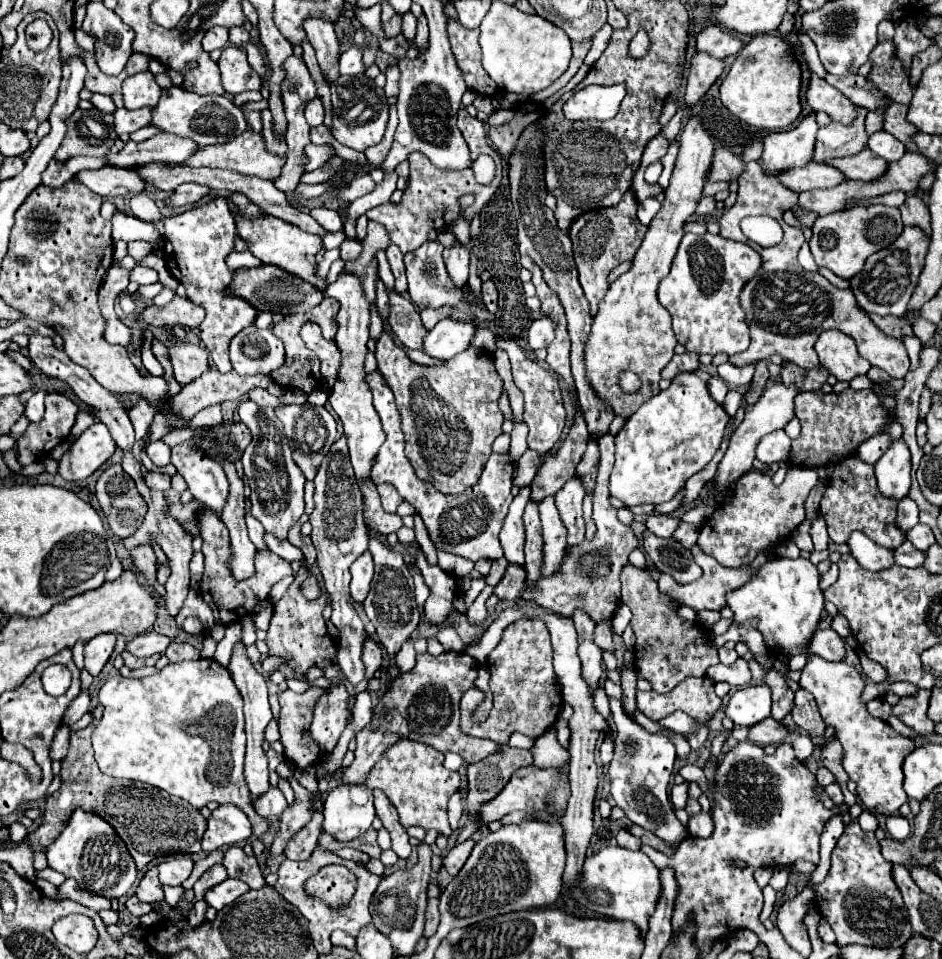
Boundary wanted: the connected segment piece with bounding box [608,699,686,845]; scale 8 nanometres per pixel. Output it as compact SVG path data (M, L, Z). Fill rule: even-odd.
M610 699L612 717L618 729L614 757L608 765L610 775L610 795L614 803L624 809L626 817L644 829L650 829L666 843L678 845L686 837L686 827L676 819L674 807L668 799L668 783L672 775L672 767L676 761L676 747L668 733L648 733L642 725L638 725L620 705L620 701Z

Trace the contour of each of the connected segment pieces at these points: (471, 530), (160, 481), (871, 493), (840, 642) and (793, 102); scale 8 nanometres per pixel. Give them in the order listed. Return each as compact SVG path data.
M378 373L368 375L368 385L372 387L374 395L374 407L382 419L382 427L386 434L386 441L378 451L374 469L372 469L372 483L390 483L396 487L402 499L414 505L414 509L420 513L430 541L434 547L444 549L446 553L466 557L470 561L478 559L500 559L502 557L502 547L498 541L498 533L502 529L504 517L508 513L508 507L512 503L512 473L514 473L514 463L510 461L508 455L498 455L492 453L484 473L480 477L480 483L470 487L468 491L460 495L444 495L440 493L432 483L426 483L416 477L416 471L412 463L408 461L404 453L404 433L402 433L402 419L396 409L394 393L384 385L382 377Z
M146 473L144 481L150 489L156 489L156 491L168 491L170 489L170 475L164 475L164 473Z
M848 457L844 459L844 463L838 463L834 467L834 473L828 479L826 493L822 495L820 501L820 515L824 517L830 539L834 543L846 543L848 535L856 529L862 531L874 543L880 543L882 547L888 549L898 547L906 539L906 535L894 523L896 503L892 503L892 499L884 499L884 495L880 495L876 487L874 465L864 463L858 457Z
M818 629L812 637L812 651L816 651L826 661L844 661L846 643L834 629Z
M756 35L736 55L728 75L724 77L724 81L720 85L720 101L730 113L734 113L746 125L754 125L758 129L772 129L772 131L776 131L776 129L782 131L792 121L796 121L796 117L802 111L798 95L800 95L800 67L798 67L798 61L792 57L790 45L786 41L782 41L780 37L774 37L774 35Z

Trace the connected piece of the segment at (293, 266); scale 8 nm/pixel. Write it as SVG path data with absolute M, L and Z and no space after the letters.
M236 213L234 215L236 219L236 227L238 227L238 235L244 239L244 243L248 245L248 249L252 251L252 255L256 255L258 259L262 259L264 263L270 263L270 265L278 265L282 267L284 271L304 279L304 281L310 281L312 285L320 287L320 291L326 289L326 279L318 279L314 273L316 273L316 259L314 255L318 253L318 249L322 247L322 239L318 235L312 235L312 233L306 233L302 231L300 227L288 223L288 221L282 221L282 219L276 219L272 215L264 215L264 217L254 217L254 219L248 219L244 217L242 213Z

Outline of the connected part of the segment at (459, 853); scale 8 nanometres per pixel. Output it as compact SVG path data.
M468 839L468 841L452 847L452 849L448 851L448 855L444 857L444 869L446 869L450 875L456 875L456 873L462 869L462 865L466 863L472 847L474 847L474 839Z

